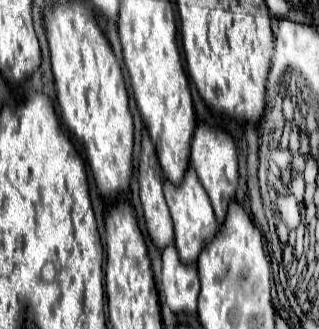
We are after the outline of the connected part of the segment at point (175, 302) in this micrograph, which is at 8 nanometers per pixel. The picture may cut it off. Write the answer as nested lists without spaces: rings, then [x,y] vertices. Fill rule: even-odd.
[[[176,245],[162,251],[162,293],[174,313],[196,313],[200,295],[200,277],[194,263],[184,265]]]

